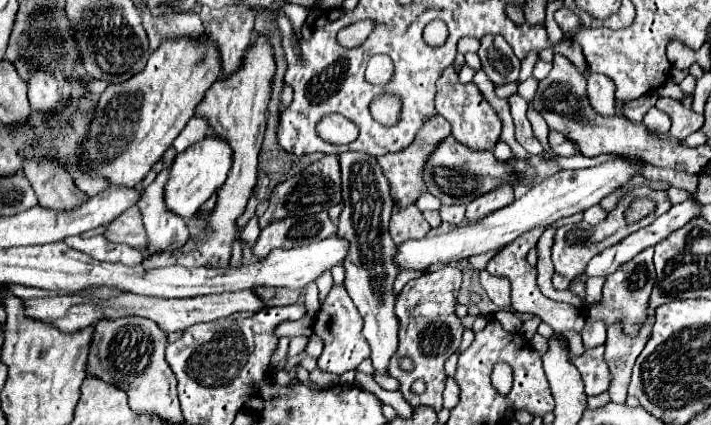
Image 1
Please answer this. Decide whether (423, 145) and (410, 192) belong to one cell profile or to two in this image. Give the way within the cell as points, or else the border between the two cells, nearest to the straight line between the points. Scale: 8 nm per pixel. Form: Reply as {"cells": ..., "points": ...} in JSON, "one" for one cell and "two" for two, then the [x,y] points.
{"cells":"one","points":[[413,169]]}

